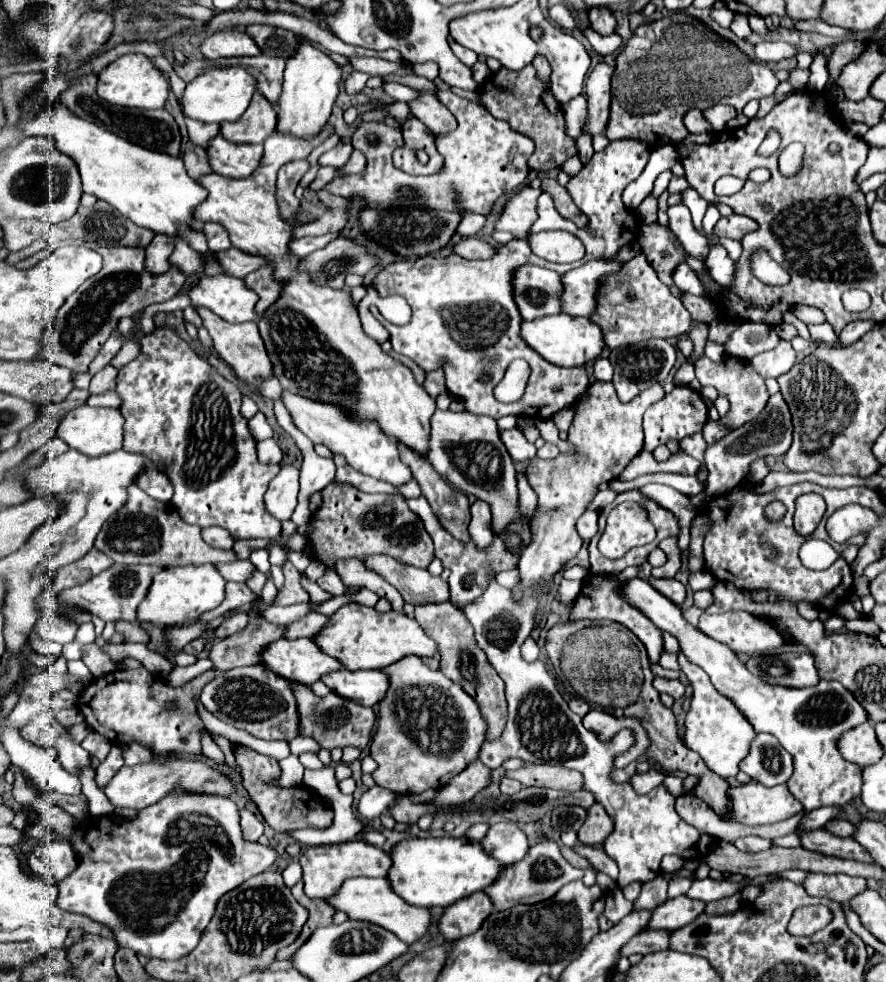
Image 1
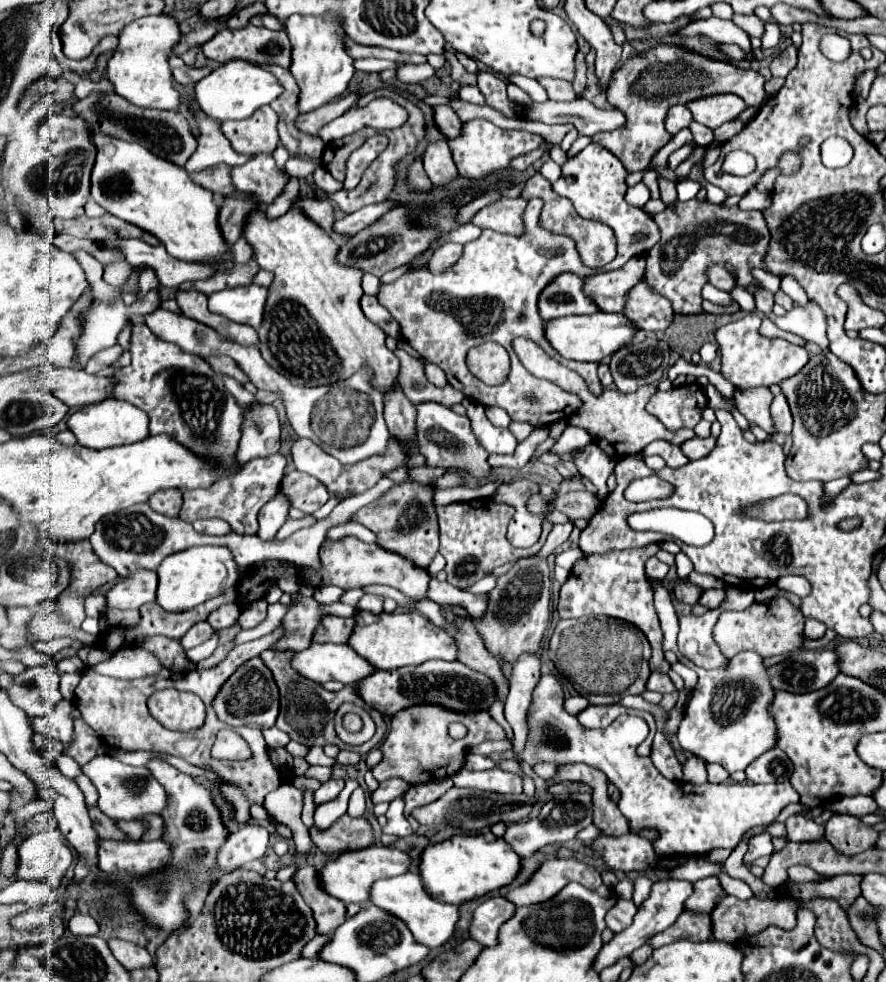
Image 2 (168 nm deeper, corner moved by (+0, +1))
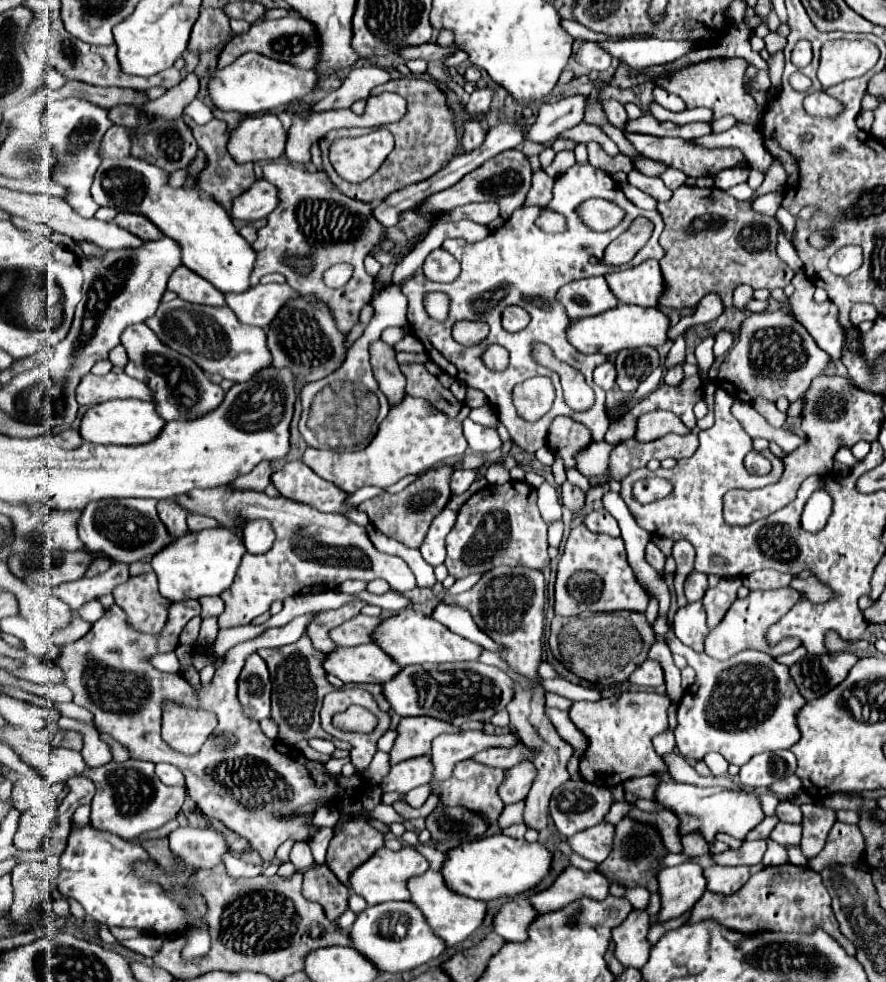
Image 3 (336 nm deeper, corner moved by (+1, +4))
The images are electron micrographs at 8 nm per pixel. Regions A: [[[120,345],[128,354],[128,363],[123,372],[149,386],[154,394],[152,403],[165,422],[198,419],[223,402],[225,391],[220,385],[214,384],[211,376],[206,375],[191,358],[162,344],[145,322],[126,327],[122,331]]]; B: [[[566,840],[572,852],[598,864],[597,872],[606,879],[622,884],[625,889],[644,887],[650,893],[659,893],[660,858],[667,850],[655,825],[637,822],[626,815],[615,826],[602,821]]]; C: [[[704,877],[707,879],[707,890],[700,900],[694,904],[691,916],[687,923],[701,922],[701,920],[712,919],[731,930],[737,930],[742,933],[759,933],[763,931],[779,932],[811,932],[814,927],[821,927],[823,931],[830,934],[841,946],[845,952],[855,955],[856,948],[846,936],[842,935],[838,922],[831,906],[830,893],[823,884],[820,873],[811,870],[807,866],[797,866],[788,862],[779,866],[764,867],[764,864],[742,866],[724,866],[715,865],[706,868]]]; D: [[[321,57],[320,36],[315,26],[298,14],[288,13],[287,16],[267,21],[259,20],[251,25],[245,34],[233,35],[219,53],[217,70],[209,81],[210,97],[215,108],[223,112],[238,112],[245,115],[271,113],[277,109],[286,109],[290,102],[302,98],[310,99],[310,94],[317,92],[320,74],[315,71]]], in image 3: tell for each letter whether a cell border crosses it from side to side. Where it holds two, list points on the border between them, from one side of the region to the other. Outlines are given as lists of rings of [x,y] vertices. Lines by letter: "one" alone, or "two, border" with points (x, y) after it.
A: one
B: two, border (614, 826), (614, 835), (609, 854), (598, 864)
C: two, border (764, 868), (754, 873), (742, 887), (731, 893), (723, 894), (718, 891), (707, 890)
D: two, border (217, 69), (233, 62), (246, 51), (256, 51), (274, 59), (314, 69)

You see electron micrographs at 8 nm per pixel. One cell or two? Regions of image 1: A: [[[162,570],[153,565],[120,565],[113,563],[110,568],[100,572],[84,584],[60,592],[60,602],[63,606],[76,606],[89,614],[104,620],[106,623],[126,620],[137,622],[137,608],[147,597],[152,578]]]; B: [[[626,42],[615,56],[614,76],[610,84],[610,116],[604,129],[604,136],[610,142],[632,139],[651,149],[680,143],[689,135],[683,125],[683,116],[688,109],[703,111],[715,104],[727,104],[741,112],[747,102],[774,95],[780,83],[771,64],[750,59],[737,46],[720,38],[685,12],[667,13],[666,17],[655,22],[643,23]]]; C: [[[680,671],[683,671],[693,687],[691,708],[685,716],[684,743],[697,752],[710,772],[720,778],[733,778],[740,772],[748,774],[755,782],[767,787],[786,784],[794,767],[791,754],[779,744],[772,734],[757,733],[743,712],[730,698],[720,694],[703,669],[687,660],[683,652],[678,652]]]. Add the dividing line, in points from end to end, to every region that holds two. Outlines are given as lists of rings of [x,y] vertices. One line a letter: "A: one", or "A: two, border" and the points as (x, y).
A: one
B: one
C: two, border (758, 733), (754, 737), (748, 753), (739, 763), (738, 767), (740, 769)

